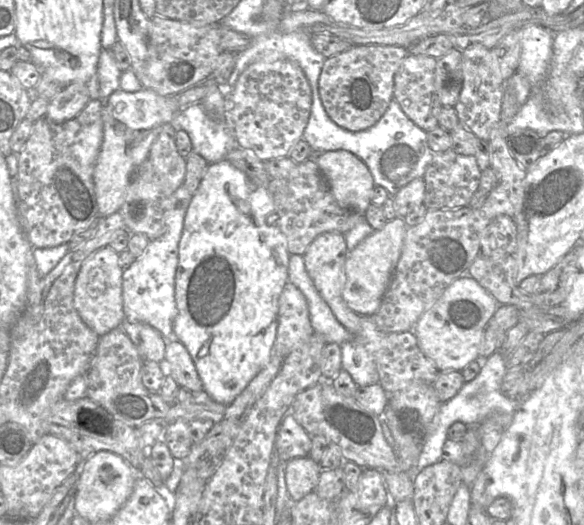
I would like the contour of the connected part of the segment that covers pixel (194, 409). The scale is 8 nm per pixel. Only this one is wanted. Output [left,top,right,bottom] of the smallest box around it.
[163,390,227,425]

